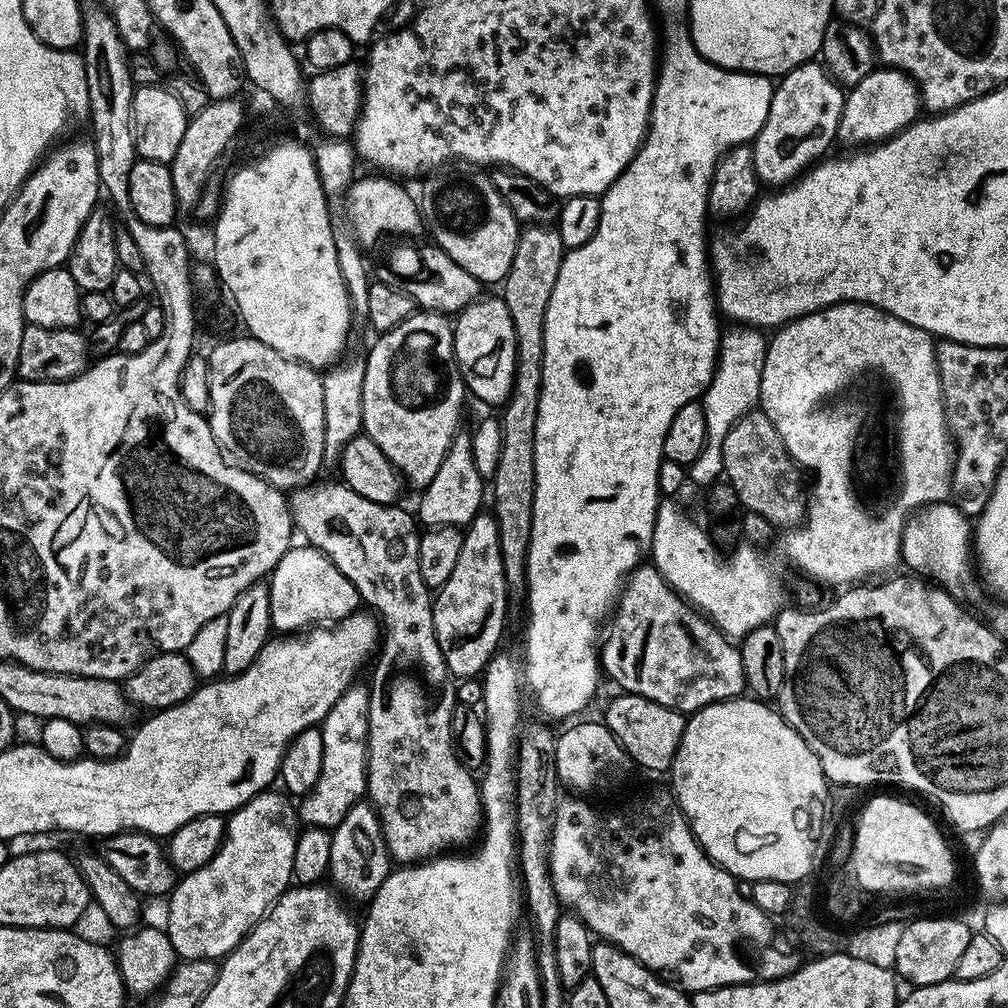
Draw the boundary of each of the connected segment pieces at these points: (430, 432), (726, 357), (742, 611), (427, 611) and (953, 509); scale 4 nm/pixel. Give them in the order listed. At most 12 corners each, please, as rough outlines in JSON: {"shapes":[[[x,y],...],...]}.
{"shapes":[[[416,310],[364,360],[363,435],[427,488],[461,427],[453,321]],[[732,326],[702,403],[706,446],[690,480],[724,476],[722,444],[759,405],[769,337]],[[661,499],[651,563],[721,632],[743,638],[785,603],[757,545],[726,556]],[[343,482],[287,497],[386,629],[368,787],[389,856],[471,845],[480,785],[401,506]],[[955,503],[908,517],[900,559],[909,573],[969,602],[974,528]]]}

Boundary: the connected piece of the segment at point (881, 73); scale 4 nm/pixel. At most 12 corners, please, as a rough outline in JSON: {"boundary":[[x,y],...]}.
{"boundary":[[877,67],[847,89],[839,143],[871,146],[921,115],[905,72]]}

